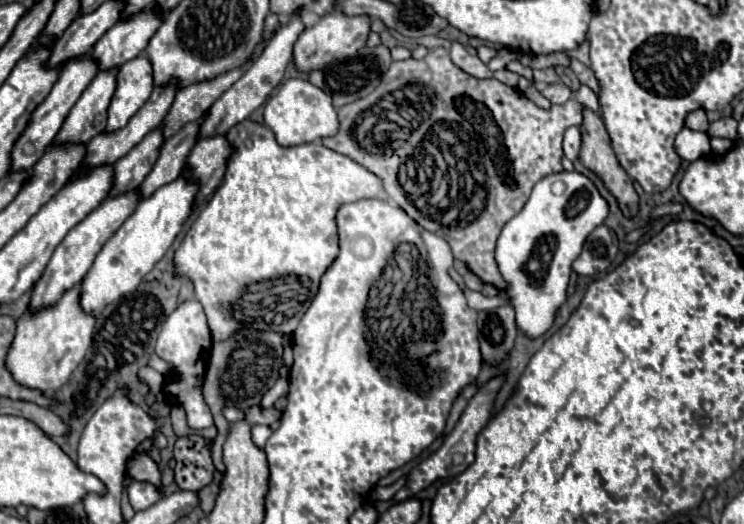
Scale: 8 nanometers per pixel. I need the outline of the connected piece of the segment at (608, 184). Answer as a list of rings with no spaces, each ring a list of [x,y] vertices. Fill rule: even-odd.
[[[584,111],[584,121],[582,121],[580,131],[582,131],[580,161],[586,165],[586,169],[590,169],[592,173],[596,173],[602,179],[604,187],[616,197],[616,201],[618,201],[620,211],[624,213],[624,217],[628,217],[628,219],[636,217],[636,213],[638,213],[638,193],[634,191],[634,185],[632,185],[628,173],[620,167],[620,163],[618,163],[618,159],[614,155],[614,149],[610,145],[610,135],[608,135],[602,119],[596,113],[592,113],[592,111]]]

